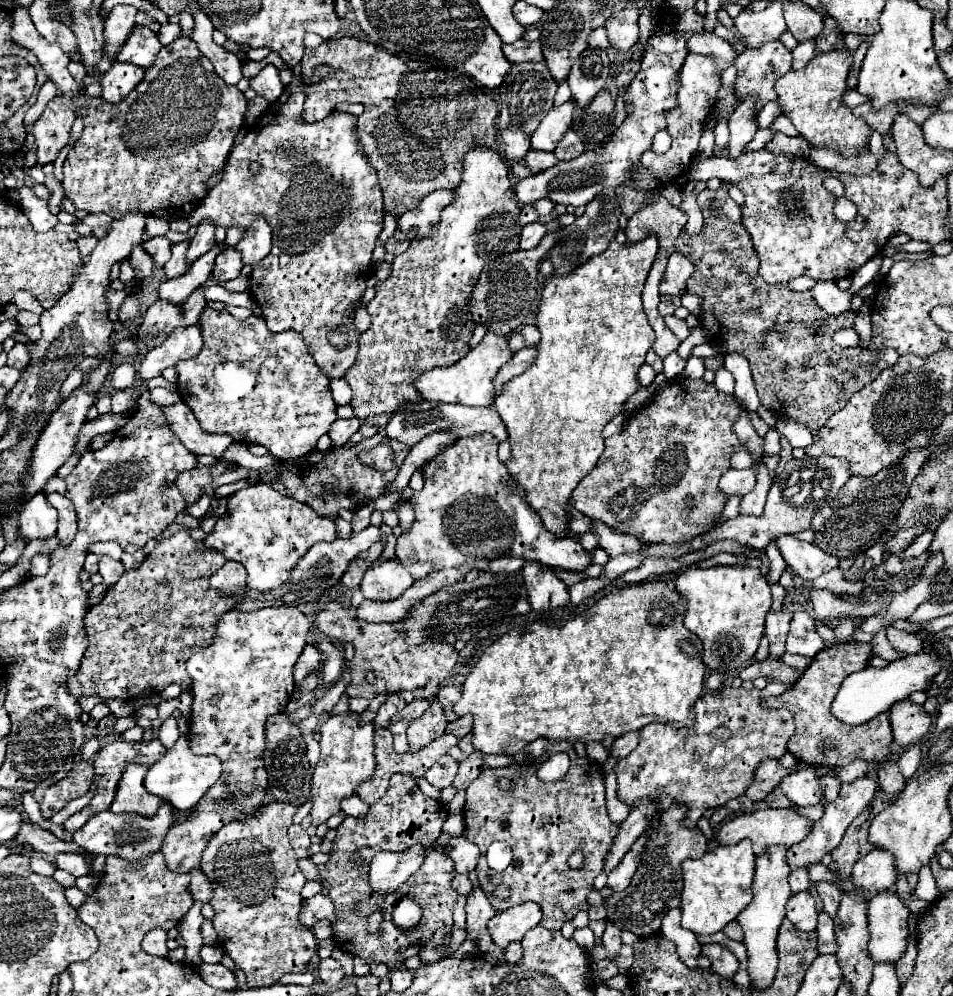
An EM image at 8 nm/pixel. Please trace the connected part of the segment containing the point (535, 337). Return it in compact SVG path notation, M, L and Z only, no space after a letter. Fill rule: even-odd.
M522 325L520 333L524 335L524 339L526 339L526 345L528 345L528 347L538 345L538 341L540 341L540 331L538 331L538 327L536 327L536 325Z

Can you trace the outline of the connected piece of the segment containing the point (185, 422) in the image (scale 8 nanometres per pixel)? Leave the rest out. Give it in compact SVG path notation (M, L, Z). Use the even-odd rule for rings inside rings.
M184 403L168 405L162 409L168 427L178 435L178 439L186 445L186 449L190 449L196 455L220 457L226 451L226 447L234 441L230 435L212 435L202 431L198 419Z

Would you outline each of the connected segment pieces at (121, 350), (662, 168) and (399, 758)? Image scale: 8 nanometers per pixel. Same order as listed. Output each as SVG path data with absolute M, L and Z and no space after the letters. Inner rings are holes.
M132 339L118 341L116 343L116 353L124 355L124 357L134 357L134 355L138 355L138 347L136 347L136 343Z
M690 53L686 57L686 63L682 65L682 71L680 71L680 91L678 91L678 107L672 109L668 113L668 117L666 117L668 133L672 137L672 147L664 155L658 155L654 151L646 151L642 155L642 161L640 161L640 165L650 169L654 173L654 177L658 181L662 181L662 183L680 177L690 167L690 163L692 163L692 159L696 155L698 139L702 135L702 123L708 119L710 111L714 109L716 93L718 93L718 87L720 87L718 85L718 77L714 73L716 73L714 61L708 59L708 57L696 55L696 53Z
M382 728L376 729L374 731L374 755L376 759L378 759L378 769L376 769L376 773L374 773L374 777L370 779L370 781L366 781L366 783L362 783L358 789L356 789L356 795L364 801L364 803L368 803L368 805L372 805L372 803L378 803L382 797L384 797L384 793L378 793L378 789L386 789L386 785L388 785L388 781L390 781L390 777L394 775L394 773L408 773L408 775L412 775L412 777L420 777L420 775L424 775L442 755L446 755L448 751L450 751L450 747L454 747L458 743L458 739L454 737L454 735L450 735L450 733L444 733L442 737L438 737L436 741L432 741L426 747L422 747L418 753L396 753L393 750L393 736L389 729ZM370 787L374 789L374 793L370 793Z

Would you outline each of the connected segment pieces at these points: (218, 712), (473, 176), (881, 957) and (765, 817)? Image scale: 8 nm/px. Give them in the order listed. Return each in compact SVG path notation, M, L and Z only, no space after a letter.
M276 607L276 609L258 609L252 613L228 611L222 615L212 645L200 649L188 659L188 673L192 677L192 719L190 719L190 749L196 755L216 755L222 761L220 779L206 791L204 799L196 805L188 819L178 821L170 827L162 853L166 857L166 865L174 873L190 873L200 865L200 857L206 849L208 839L224 827L228 821L242 821L254 815L254 811L264 805L268 795L268 775L262 763L264 753L264 723L270 715L282 713L296 689L292 667L298 661L302 649L306 647L306 633L310 631L308 617L296 607Z
M474 147L464 157L464 173L462 183L456 187L456 201L446 205L440 213L440 221L432 225L432 231L422 239L414 239L410 249L394 259L392 275L386 281L376 283L376 295L368 303L368 313L372 317L372 327L360 335L356 363L344 373L352 389L350 407L354 409L354 417L362 421L360 435L364 439L378 433L380 427L388 425L390 413L400 409L400 403L418 401L420 393L414 387L414 381L428 369L450 367L460 361L470 351L470 337L474 333L474 319L468 311L470 295L478 283L480 271L484 265L498 255L506 255L518 251L520 239L520 205L512 199L512 183L506 159L494 149Z
M894 891L878 893L868 903L868 953L874 963L890 963L904 955L908 947L910 911Z
M794 807L788 809L758 809L754 813L738 815L734 819L724 821L716 829L716 839L718 843L740 843L742 839L750 839L754 843L754 853L762 855L768 847L772 845L786 845L788 849L796 843L800 843L808 833L812 831L812 821L802 817Z

